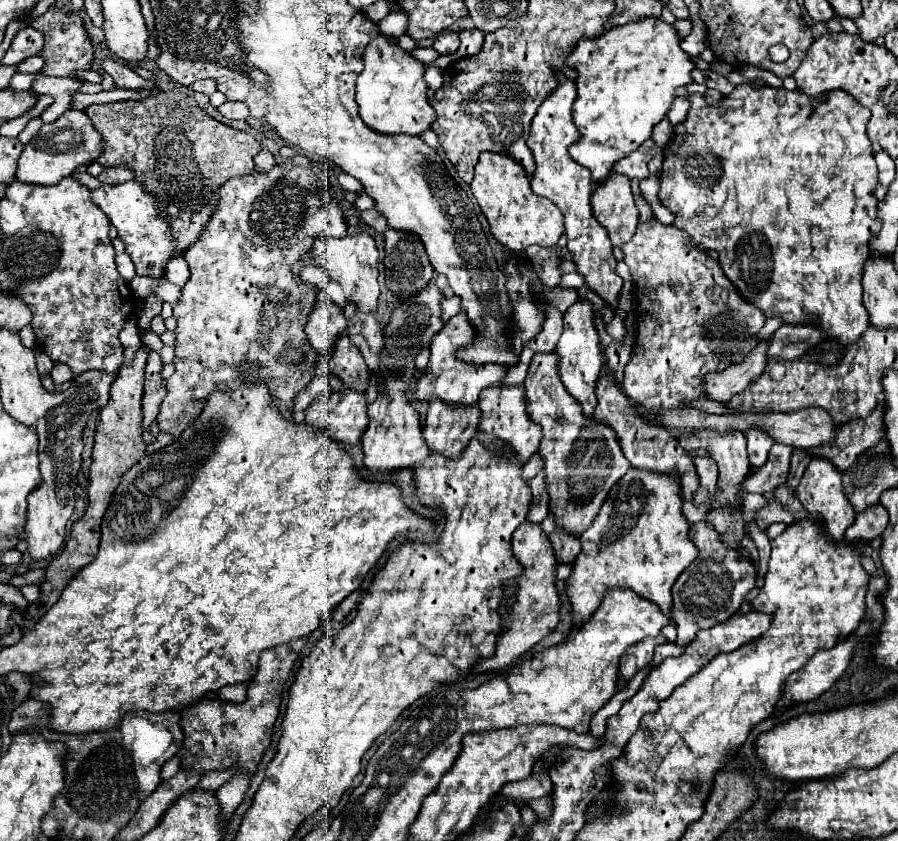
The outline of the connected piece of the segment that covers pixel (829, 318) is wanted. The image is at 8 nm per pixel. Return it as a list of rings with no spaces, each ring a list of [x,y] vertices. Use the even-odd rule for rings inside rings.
[[[750,84],[736,86],[730,96],[724,96],[720,106],[708,108],[702,94],[690,96],[692,108],[688,118],[674,128],[674,138],[664,148],[664,166],[660,172],[660,192],[658,198],[662,206],[666,206],[674,216],[674,226],[686,230],[705,250],[716,250],[720,254],[720,265],[726,276],[732,280],[736,290],[744,300],[762,310],[764,316],[778,316],[786,324],[814,324],[824,330],[824,338],[830,342],[838,342],[840,346],[856,342],[868,328],[868,312],[862,304],[862,274],[864,264],[870,258],[870,238],[880,230],[880,220],[876,216],[878,200],[872,196],[872,188],[876,188],[876,162],[872,144],[866,134],[866,124],[870,120],[868,108],[856,104],[846,92],[836,90],[828,96],[828,102],[818,102],[804,96],[800,90],[788,92],[784,88],[764,86],[754,90]]]

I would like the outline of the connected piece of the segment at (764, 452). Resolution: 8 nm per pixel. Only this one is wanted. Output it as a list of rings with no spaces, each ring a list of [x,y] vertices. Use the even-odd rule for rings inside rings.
[[[748,432],[746,440],[748,440],[748,456],[750,456],[752,468],[764,466],[764,462],[768,460],[768,452],[772,448],[772,440],[760,436],[758,432]]]

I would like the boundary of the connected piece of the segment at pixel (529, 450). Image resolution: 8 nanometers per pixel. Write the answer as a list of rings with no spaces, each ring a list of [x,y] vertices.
[[[490,386],[480,392],[478,400],[480,408],[480,424],[478,430],[490,434],[508,446],[510,454],[516,458],[518,464],[526,464],[530,456],[536,452],[536,444],[540,444],[540,428],[528,420],[528,412],[524,412],[524,388],[516,386]]]

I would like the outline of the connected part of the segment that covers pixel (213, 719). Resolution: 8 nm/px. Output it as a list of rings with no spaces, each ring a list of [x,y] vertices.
[[[296,638],[288,644],[264,650],[258,664],[258,674],[248,684],[246,702],[222,702],[222,700],[202,700],[196,706],[184,708],[180,712],[180,728],[184,732],[182,748],[176,752],[180,758],[180,768],[184,770],[226,770],[236,766],[236,772],[248,776],[256,774],[258,762],[270,746],[272,726],[278,718],[278,708],[282,702],[282,686],[290,676],[294,662],[300,658],[300,652],[306,644],[306,638]]]

